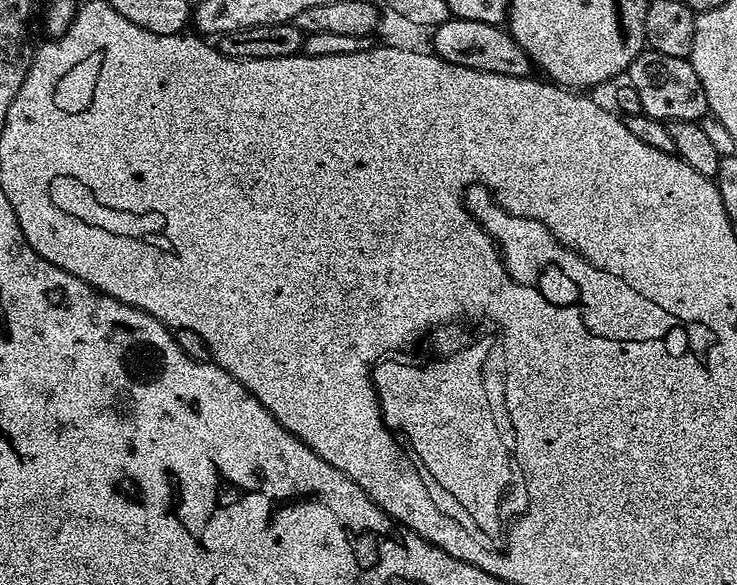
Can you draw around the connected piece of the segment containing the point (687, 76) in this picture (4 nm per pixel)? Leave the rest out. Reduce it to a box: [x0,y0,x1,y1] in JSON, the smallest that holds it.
[626,50,709,122]

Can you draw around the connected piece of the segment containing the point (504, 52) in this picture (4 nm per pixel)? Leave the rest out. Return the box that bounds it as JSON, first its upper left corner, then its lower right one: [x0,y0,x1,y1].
[431,18,534,76]

